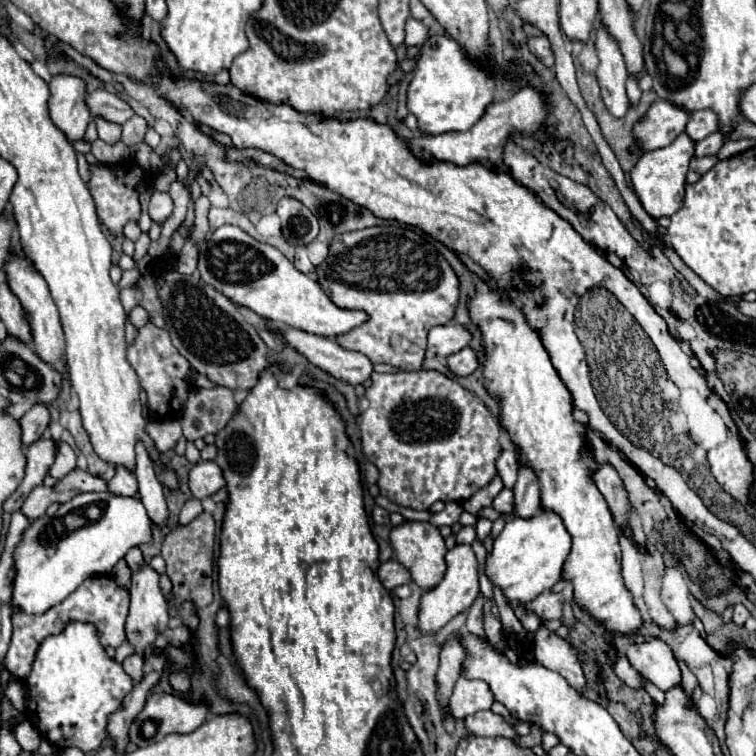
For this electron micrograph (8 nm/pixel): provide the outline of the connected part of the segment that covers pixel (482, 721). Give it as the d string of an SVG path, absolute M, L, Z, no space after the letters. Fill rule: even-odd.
M491 709L467 715L465 725L473 735L479 735L479 737L509 737L509 739L519 737L515 727L505 717L493 713Z

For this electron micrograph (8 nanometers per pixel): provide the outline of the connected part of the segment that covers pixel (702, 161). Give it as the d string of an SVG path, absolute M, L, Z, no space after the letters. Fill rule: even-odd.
M707 155L707 157L693 157L691 159L691 167L687 173L687 183L695 183L703 173L707 173L715 163L717 163L717 155Z

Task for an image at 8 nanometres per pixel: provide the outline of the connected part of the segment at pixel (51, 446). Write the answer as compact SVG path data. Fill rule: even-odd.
M39 439L35 443L31 443L25 451L27 455L27 469L25 469L25 477L21 481L21 485L15 489L15 493L3 503L5 513L13 513L19 511L23 501L27 499L27 495L33 491L33 487L41 485L45 475L49 473L49 467L55 461L57 455L57 443L53 439Z

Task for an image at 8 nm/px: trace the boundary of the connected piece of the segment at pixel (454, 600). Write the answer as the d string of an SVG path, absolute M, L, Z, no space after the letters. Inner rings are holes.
M455 545L451 551L445 555L447 561L447 571L445 577L441 579L439 585L435 585L429 591L423 591L421 603L419 603L419 617L417 617L417 627L427 633L437 633L443 629L443 625L455 617L457 613L465 611L471 607L479 593L479 581L477 581L477 559L471 549L471 545Z

